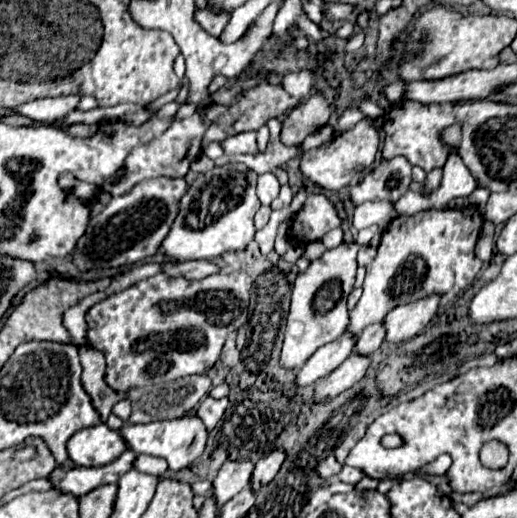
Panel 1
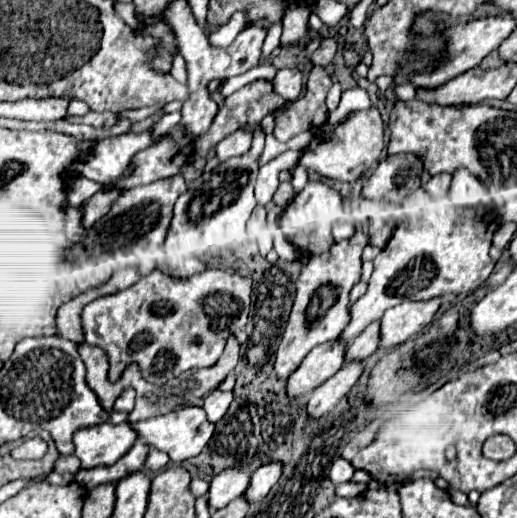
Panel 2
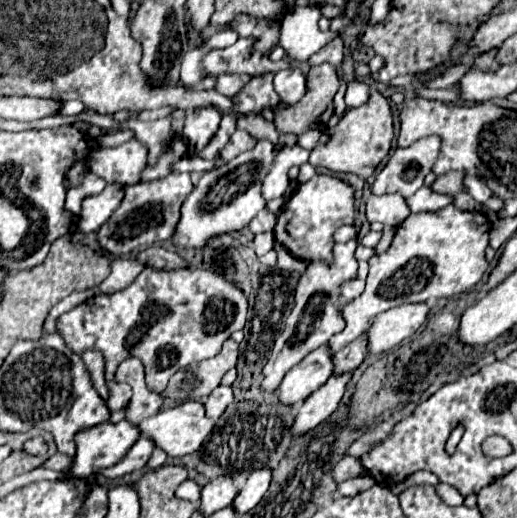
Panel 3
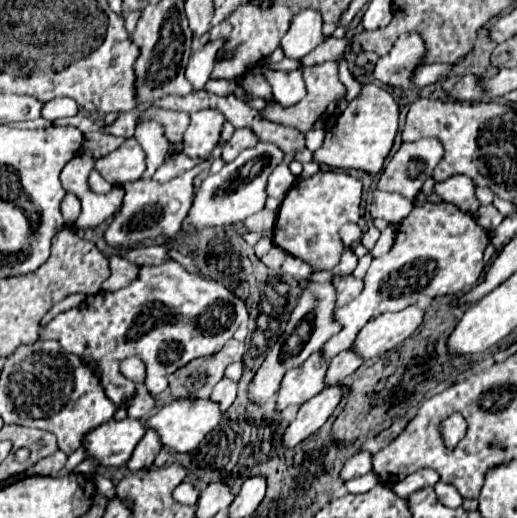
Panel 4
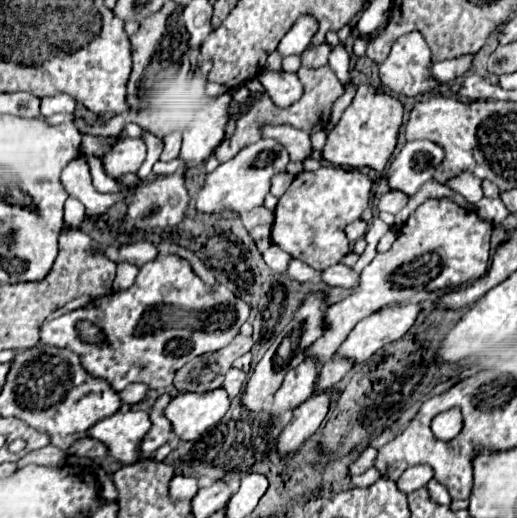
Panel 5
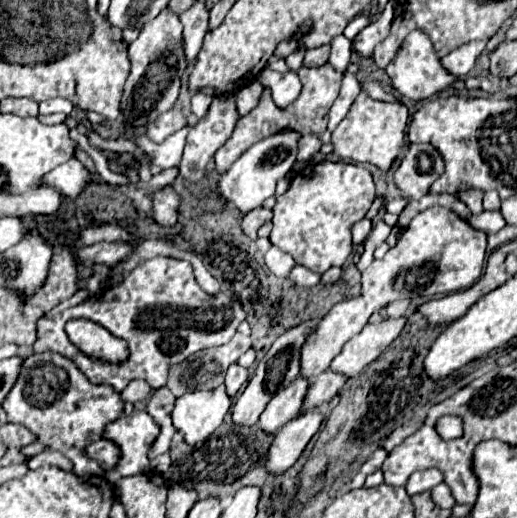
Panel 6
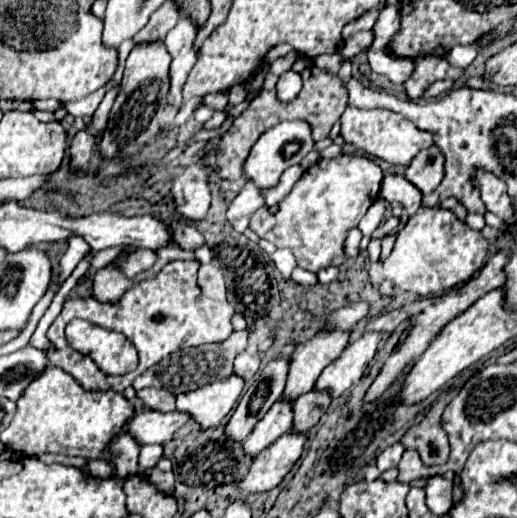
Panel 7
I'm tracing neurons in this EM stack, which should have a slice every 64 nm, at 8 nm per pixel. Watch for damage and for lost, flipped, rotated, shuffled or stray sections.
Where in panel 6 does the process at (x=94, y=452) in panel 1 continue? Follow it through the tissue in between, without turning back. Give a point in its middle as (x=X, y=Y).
(x=134, y=434)

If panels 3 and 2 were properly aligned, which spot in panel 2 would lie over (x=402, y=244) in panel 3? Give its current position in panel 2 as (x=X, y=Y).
(x=406, y=243)

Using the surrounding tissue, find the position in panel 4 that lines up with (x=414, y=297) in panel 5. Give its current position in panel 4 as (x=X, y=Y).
(x=410, y=303)

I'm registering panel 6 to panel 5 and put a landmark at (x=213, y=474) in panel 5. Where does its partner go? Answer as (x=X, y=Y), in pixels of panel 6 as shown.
(x=211, y=484)

